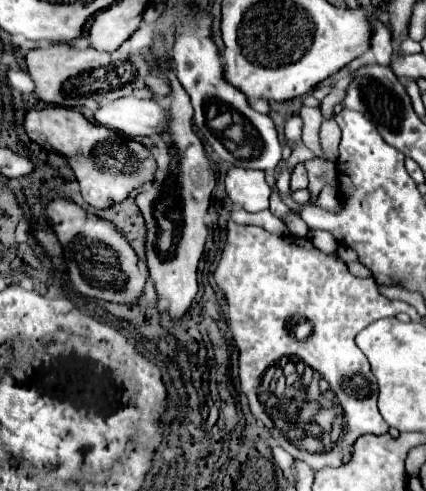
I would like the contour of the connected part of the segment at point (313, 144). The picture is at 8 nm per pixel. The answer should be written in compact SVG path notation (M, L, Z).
M303 106L299 114L303 118L303 144L315 154L315 158L319 158L319 154L323 154L321 142L319 142L319 128L321 128L321 122L323 122L321 110Z

